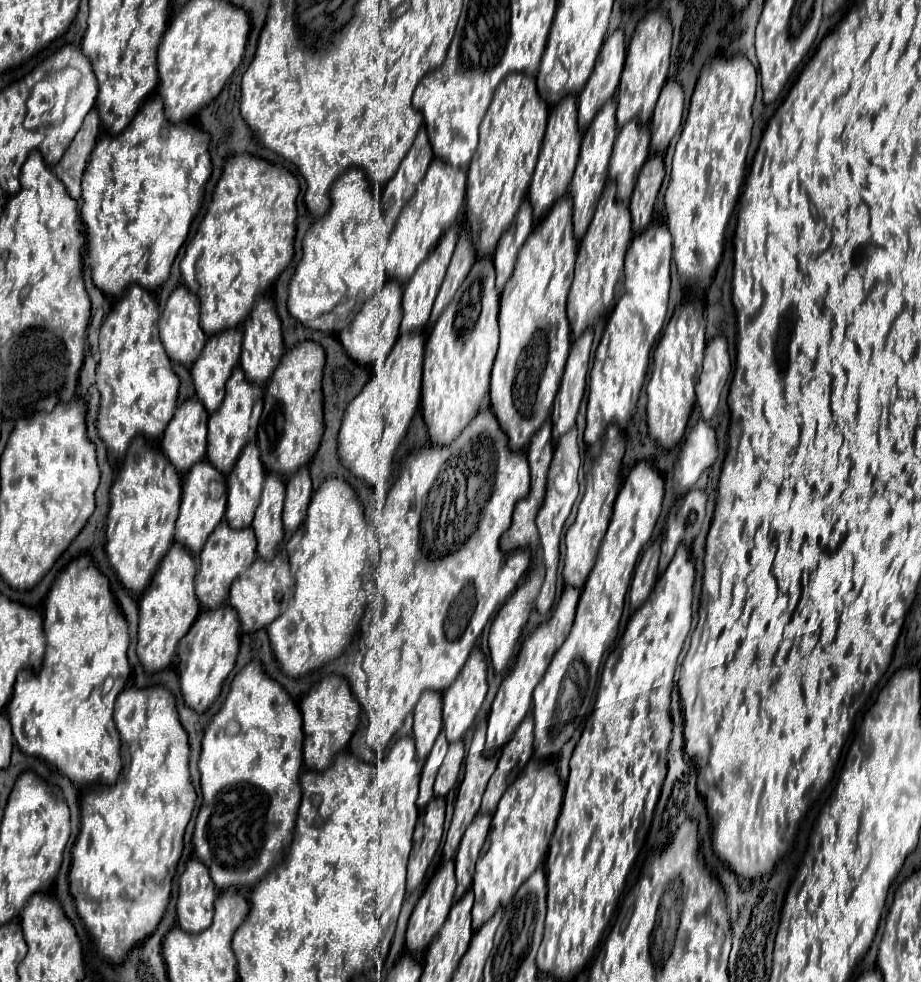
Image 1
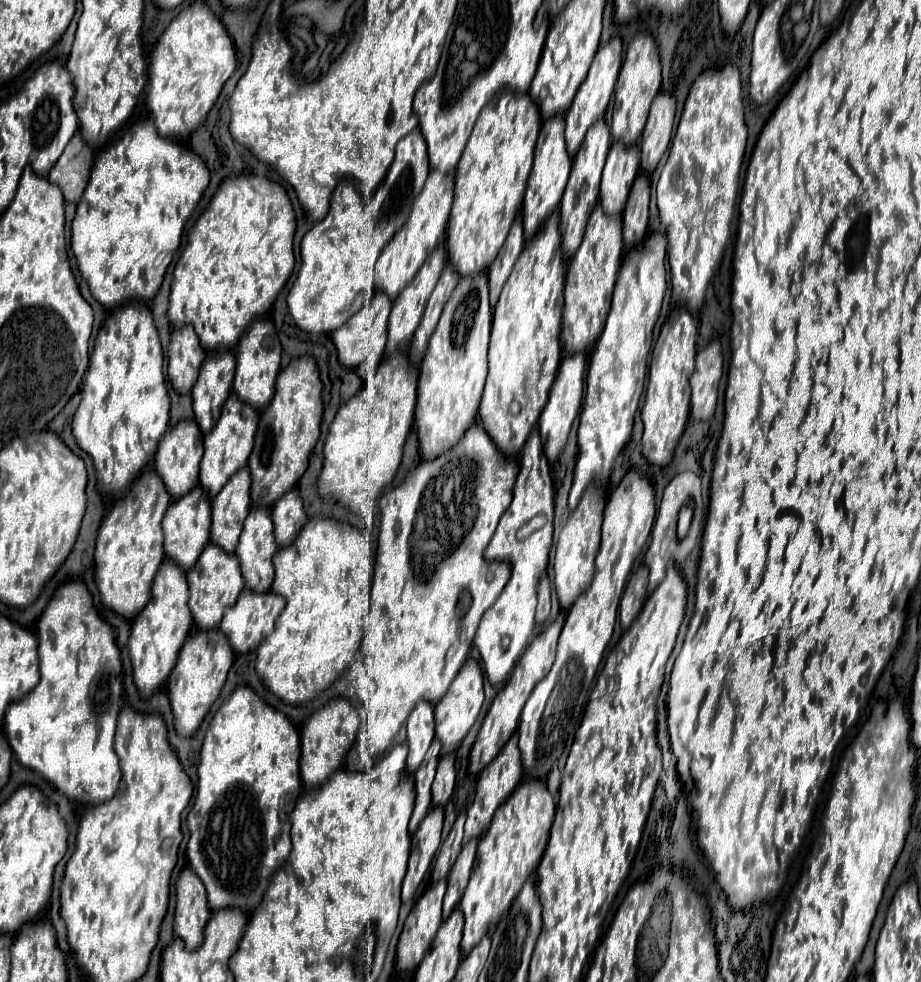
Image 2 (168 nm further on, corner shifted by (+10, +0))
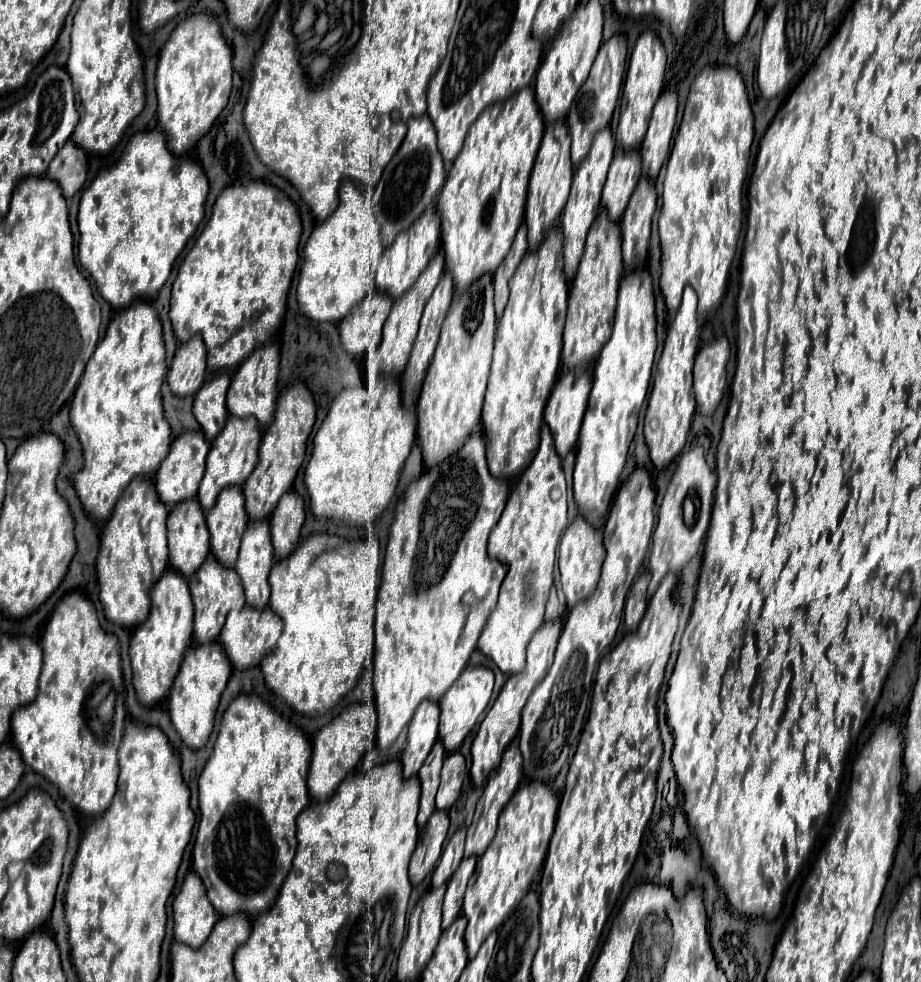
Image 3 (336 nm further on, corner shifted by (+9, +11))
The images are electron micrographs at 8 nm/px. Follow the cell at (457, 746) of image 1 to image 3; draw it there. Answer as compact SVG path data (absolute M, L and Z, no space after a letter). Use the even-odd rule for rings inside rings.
M454 751L446 757L440 773L440 787L436 793L436 807L450 809L462 791L462 781L466 775L466 761L460 751Z

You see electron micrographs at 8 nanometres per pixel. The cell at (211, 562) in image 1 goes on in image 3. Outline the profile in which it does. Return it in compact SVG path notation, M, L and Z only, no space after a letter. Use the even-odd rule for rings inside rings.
M212 553L206 557L200 569L192 577L188 577L188 587L194 601L194 641L198 643L208 643L218 639L228 611L240 611L246 603L238 573L222 565Z

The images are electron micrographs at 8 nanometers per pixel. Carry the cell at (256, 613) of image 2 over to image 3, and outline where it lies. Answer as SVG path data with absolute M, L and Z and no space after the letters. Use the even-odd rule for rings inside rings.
M244 605L238 617L226 617L226 623L220 633L220 641L234 669L248 669L260 663L260 659L274 647L280 633L282 633L282 619L270 607L256 609L252 605Z

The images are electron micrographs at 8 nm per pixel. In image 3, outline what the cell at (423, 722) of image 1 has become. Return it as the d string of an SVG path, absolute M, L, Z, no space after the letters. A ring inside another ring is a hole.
M422 701L410 721L408 741L402 751L402 769L404 777L414 777L422 767L426 755L430 753L438 737L438 715L440 707L434 701Z

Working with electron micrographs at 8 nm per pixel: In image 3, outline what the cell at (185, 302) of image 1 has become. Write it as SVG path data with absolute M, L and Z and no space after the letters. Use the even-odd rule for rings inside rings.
M200 335L180 343L168 371L168 387L174 395L194 395L206 379L206 349Z

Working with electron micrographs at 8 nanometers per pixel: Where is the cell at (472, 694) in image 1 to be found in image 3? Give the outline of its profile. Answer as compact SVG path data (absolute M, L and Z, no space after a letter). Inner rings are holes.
M468 665L460 677L454 681L454 685L442 695L440 699L440 741L444 745L444 749L448 753L452 753L454 749L458 749L464 741L464 737L470 733L470 729L476 725L478 717L482 715L482 711L486 709L490 695L492 695L492 687L494 687L494 673L488 667L474 667Z

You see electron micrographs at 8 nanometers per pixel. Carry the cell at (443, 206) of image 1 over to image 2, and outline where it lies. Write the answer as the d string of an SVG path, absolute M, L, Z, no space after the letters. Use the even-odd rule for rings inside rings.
M431 170L421 196L417 198L417 204L413 204L413 210L411 210L409 220L405 222L405 228L401 228L401 232L397 232L393 236L393 240L383 248L383 252L377 260L375 288L379 292L385 292L391 300L395 300L401 294L401 290L415 278L415 274L419 272L423 262L435 250L441 234L445 232L451 202L453 202L453 174L443 174L443 172Z

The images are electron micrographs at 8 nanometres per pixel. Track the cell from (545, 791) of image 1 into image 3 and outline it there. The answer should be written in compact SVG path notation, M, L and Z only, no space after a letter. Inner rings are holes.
M530 781L520 785L514 797L508 801L506 809L502 809L498 819L498 831L494 841L488 845L486 853L478 857L478 865L474 877L470 877L470 885L464 895L464 915L468 919L466 927L466 947L468 957L474 959L482 941L500 927L506 917L514 911L518 901L526 895L536 871L542 867L548 843L554 831L558 811L558 797L552 787L544 781Z

